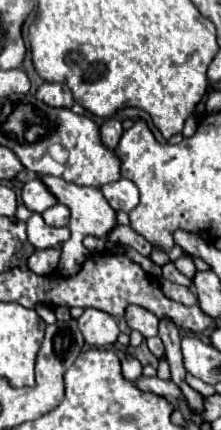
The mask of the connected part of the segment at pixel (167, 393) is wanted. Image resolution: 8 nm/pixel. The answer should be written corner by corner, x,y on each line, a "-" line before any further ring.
142,376
142,378
136,380
136,384
142,390
146,390
146,392
154,392
154,394
170,398
174,402
178,402
178,398
182,398
180,388
172,380
160,380
160,378
146,378
146,376

